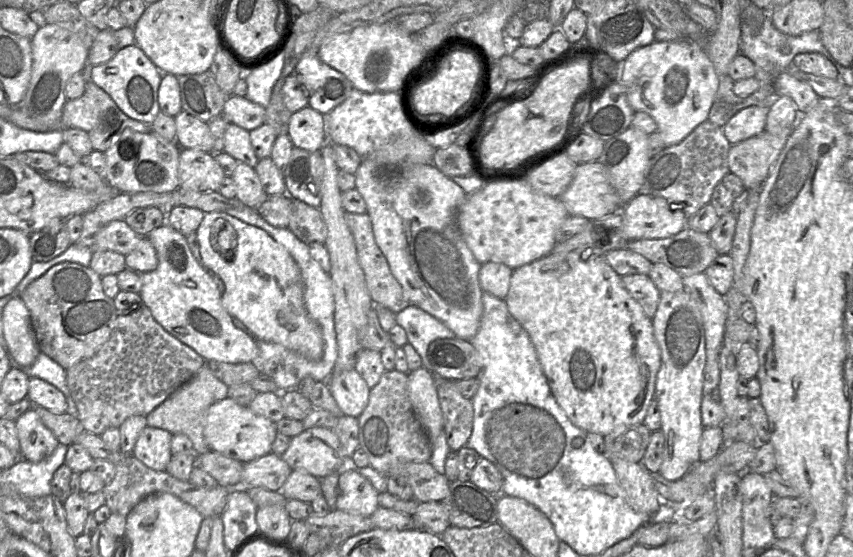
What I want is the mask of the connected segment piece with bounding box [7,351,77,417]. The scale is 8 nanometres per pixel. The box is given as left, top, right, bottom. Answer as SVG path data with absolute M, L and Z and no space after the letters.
M41 351L35 362L29 366L18 364L9 352L7 354L12 368L18 368L30 378L40 378L58 388L64 394L67 401L66 413L77 417L77 408L67 385L66 370L60 364Z

